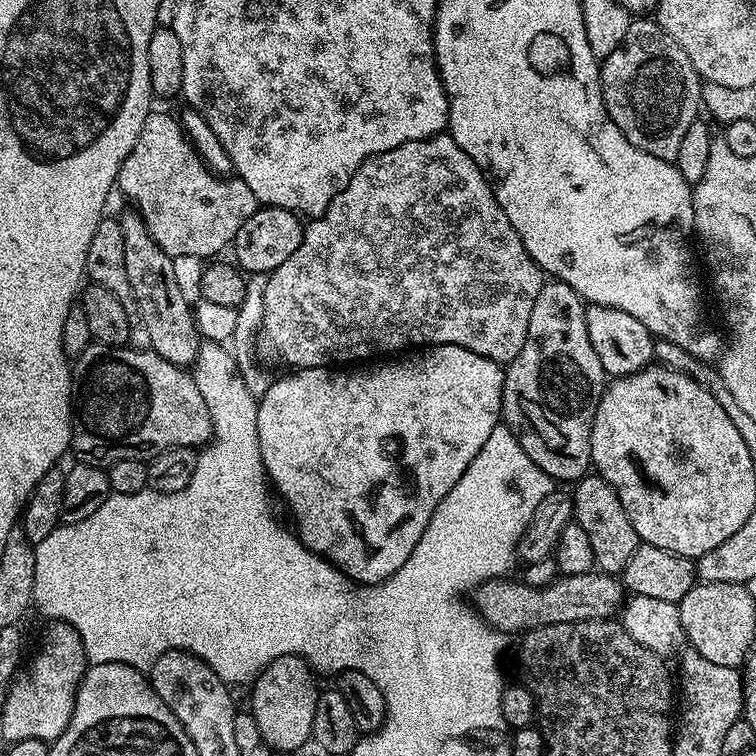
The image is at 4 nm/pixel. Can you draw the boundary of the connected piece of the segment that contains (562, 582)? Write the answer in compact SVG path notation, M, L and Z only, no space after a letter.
M593 570L586 574L560 576L553 584L535 588L523 582L511 584L511 579L487 580L475 589L474 607L480 617L505 634L523 633L544 624L561 624L579 620L611 620L621 611L626 589L615 575Z

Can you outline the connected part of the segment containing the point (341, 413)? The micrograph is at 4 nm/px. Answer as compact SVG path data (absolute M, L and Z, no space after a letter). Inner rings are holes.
M433 344L417 352L420 352L417 356L404 354L399 358L384 358L367 366L353 367L351 370L337 370L332 366L297 368L289 371L289 376L284 376L281 380L273 379L258 400L258 442L264 471L275 495L277 492L288 503L288 508L296 519L296 535L307 546L308 551L324 557L347 579L360 586L380 584L394 575L402 562L406 562L406 558L410 558L414 546L418 546L418 538L422 538L422 530L426 530L430 518L434 518L434 510L438 510L442 498L450 494L454 482L458 482L458 478L466 474L466 466L474 462L478 450L486 446L486 438L490 438L490 434L502 420L505 369L501 365L495 364L482 354L474 354L474 350L466 350L453 344Z

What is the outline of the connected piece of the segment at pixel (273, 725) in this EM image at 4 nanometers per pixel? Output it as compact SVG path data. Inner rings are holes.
M279 656L264 667L260 677L251 685L252 717L254 722L258 722L262 738L277 753L296 752L312 740L314 706L318 695L315 678L312 665L300 656Z

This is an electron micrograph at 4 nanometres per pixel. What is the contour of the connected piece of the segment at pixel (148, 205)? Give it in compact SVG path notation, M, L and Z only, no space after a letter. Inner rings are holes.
M149 111L142 134L138 134L138 142L134 142L134 150L130 150L122 162L119 191L121 188L132 199L131 207L140 213L146 222L146 230L150 230L154 242L166 250L168 256L207 258L223 248L225 251L238 234L242 222L256 212L258 201L254 198L254 190L250 190L250 186L239 178L225 178L213 172L192 147L187 134L180 127L179 119L175 115L167 116L164 112L156 111Z

